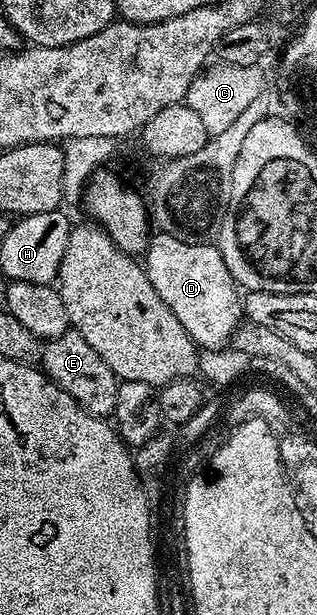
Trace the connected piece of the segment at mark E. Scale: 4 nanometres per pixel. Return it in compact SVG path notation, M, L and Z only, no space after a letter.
M74 329L66 331L61 337L48 339L43 344L43 361L41 370L48 379L52 379L58 387L65 389L69 397L73 397L91 415L111 417L115 414L117 405L117 389L120 379L115 376L113 369L97 357L96 351Z

